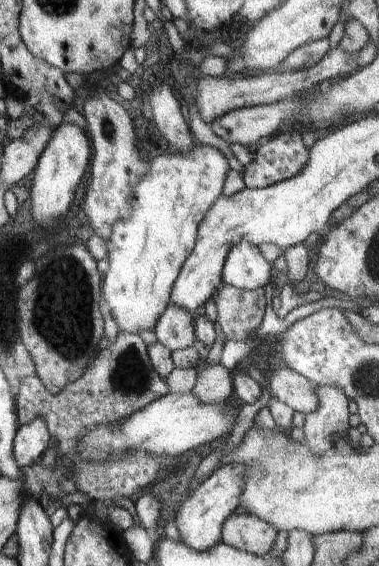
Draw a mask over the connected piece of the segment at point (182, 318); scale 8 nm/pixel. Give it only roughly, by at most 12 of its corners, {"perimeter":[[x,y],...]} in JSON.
{"perimeter":[[171,305],[153,331],[171,352],[196,341],[192,315]]}

